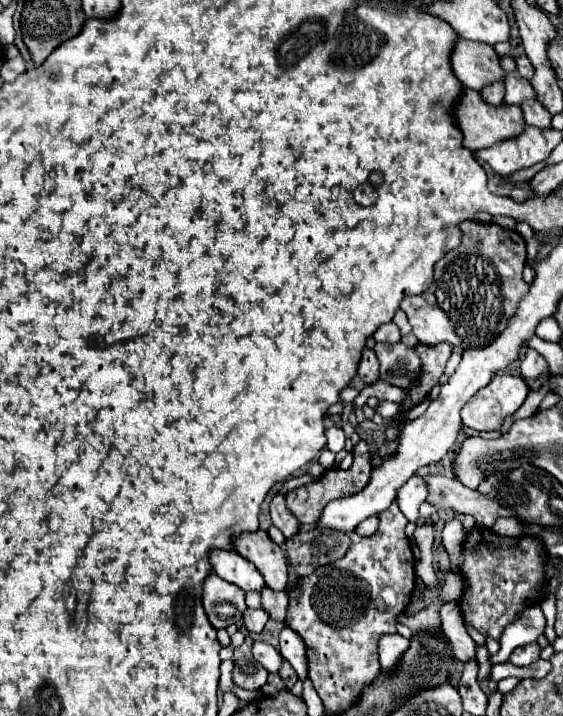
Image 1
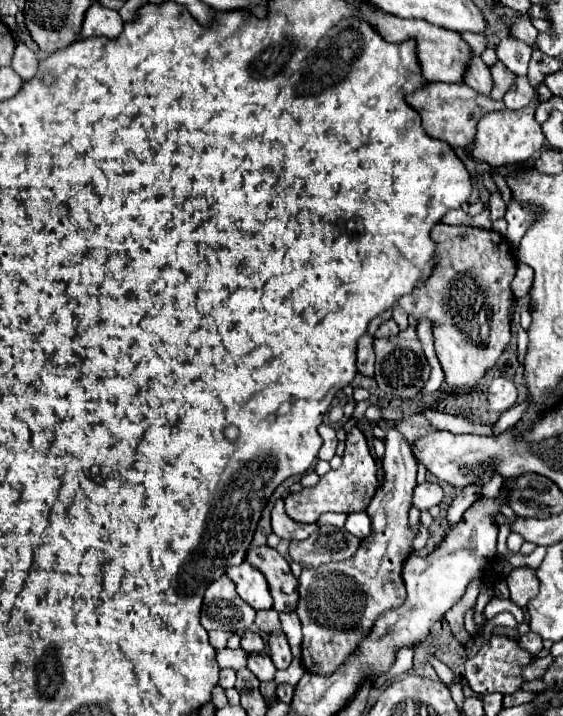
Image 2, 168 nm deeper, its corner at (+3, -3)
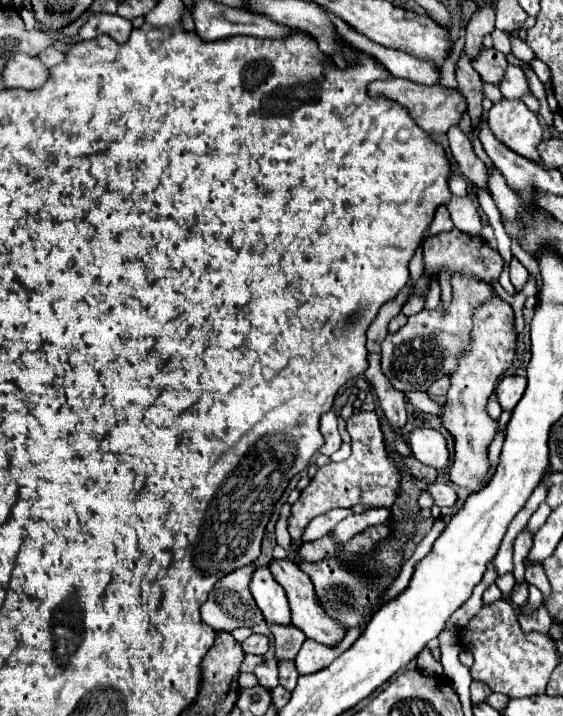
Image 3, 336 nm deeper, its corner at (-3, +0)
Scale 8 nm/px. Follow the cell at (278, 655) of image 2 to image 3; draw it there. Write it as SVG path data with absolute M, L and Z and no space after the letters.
M282 659L280 661L280 685L284 685L286 689L294 689L296 687L296 679L298 679L298 671L294 661L290 659Z

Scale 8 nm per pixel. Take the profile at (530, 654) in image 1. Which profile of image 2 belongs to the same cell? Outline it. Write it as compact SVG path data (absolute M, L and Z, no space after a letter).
M528 632L528 634L522 634L518 636L518 642L524 650L528 650L530 654L538 654L542 650L542 638L540 636L534 636L534 632Z

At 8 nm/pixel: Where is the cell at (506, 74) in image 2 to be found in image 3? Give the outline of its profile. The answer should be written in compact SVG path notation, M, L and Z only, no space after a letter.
M484 49L484 53L480 53L480 57L472 65L480 73L482 81L498 87L504 79L504 71L508 67L508 61L506 61L504 53L496 51L496 49Z

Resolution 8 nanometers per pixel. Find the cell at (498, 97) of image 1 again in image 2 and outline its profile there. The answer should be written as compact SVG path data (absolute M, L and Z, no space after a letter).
M472 52L472 58L470 58L470 68L466 70L466 80L464 84L468 84L470 88L474 88L476 92L484 94L484 96L490 96L490 90L492 90L492 76L490 76L490 70L488 66L482 62L480 56L476 56Z

